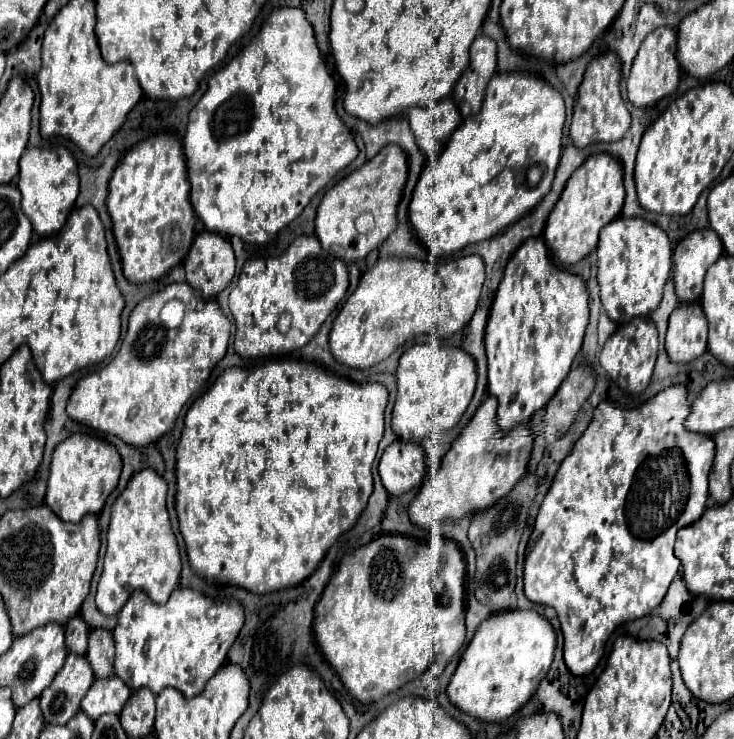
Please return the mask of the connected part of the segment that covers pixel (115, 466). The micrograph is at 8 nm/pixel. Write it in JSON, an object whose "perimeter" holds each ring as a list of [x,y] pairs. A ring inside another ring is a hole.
{"perimeter":[[[71,434],[57,444],[49,468],[45,504],[65,522],[81,522],[85,514],[99,514],[107,496],[115,490],[121,476],[123,460],[117,448],[101,438],[87,434]]]}

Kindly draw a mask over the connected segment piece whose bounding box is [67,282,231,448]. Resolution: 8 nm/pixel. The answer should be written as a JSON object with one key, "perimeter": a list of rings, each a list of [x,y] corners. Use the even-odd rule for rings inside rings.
{"perimeter":[[[173,282],[133,308],[119,352],[105,368],[77,382],[67,402],[67,414],[89,428],[115,434],[135,448],[147,446],[171,430],[185,402],[203,386],[211,368],[225,356],[229,336],[231,322],[213,298],[203,302],[201,294],[189,284]],[[169,300],[181,300],[191,306],[175,330],[165,330],[159,320],[159,312]]]}

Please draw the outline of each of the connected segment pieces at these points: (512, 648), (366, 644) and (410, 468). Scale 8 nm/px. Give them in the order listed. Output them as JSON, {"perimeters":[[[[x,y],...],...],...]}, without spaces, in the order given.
{"perimeters":[[[[505,610],[493,612],[487,620],[483,620],[469,642],[467,650],[463,652],[455,674],[447,686],[449,700],[463,712],[487,720],[487,722],[501,722],[509,718],[515,710],[519,710],[539,688],[539,682],[547,676],[549,666],[553,662],[555,652],[555,630],[553,626],[535,610]]],[[[379,536],[375,540],[371,540],[369,544],[361,546],[359,550],[355,550],[351,556],[345,556],[341,560],[341,564],[337,566],[335,574],[331,576],[329,584],[323,590],[321,600],[315,606],[315,622],[313,622],[313,632],[315,632],[315,640],[319,644],[319,648],[323,650],[325,658],[329,660],[331,668],[339,674],[343,686],[347,688],[349,696],[353,696],[355,700],[367,704],[367,702],[377,702],[381,700],[385,694],[397,690],[399,686],[403,686],[405,682],[413,680],[415,676],[423,674],[431,662],[441,660],[449,662],[457,650],[463,646],[465,640],[465,596],[463,596],[463,576],[465,576],[465,564],[463,564],[463,554],[457,548],[457,544],[449,538],[441,538],[441,540],[431,540],[429,546],[415,546],[411,544],[409,538],[403,536]]],[[[395,440],[379,460],[379,476],[391,496],[401,496],[425,478],[425,450],[417,442]]]]}

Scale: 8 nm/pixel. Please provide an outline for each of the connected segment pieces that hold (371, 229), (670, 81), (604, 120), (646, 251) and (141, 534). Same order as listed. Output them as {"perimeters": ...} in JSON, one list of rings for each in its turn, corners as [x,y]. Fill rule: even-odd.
{"perimeters":[[[[385,146],[375,158],[367,160],[361,168],[351,172],[347,178],[339,180],[331,190],[325,192],[317,216],[315,216],[315,234],[335,258],[343,262],[361,260],[371,250],[379,248],[387,236],[397,228],[397,204],[407,182],[407,154],[399,146]],[[361,216],[367,227],[357,228],[356,220]]],[[[671,26],[657,28],[645,38],[637,58],[633,60],[631,74],[627,78],[627,96],[633,106],[649,106],[671,94],[681,78],[681,64],[677,60],[677,32]]],[[[605,52],[595,56],[585,70],[583,82],[577,92],[573,120],[571,120],[571,140],[575,146],[589,146],[595,142],[617,142],[629,130],[631,118],[621,100],[621,62],[617,54]]],[[[619,216],[601,230],[599,244],[597,244],[597,282],[601,288],[601,304],[611,320],[615,320],[617,324],[627,324],[637,316],[651,314],[659,306],[663,298],[665,282],[671,274],[671,254],[673,254],[673,248],[667,234],[659,226],[643,218]]],[[[143,468],[141,472],[137,472],[131,478],[131,484],[127,484],[127,488],[115,500],[111,508],[111,526],[107,532],[107,552],[103,562],[103,574],[97,586],[97,608],[105,616],[119,614],[133,590],[145,590],[153,602],[163,604],[173,592],[173,588],[177,586],[179,572],[181,572],[181,558],[179,558],[179,546],[171,530],[165,502],[167,502],[167,482],[153,468]]]]}

